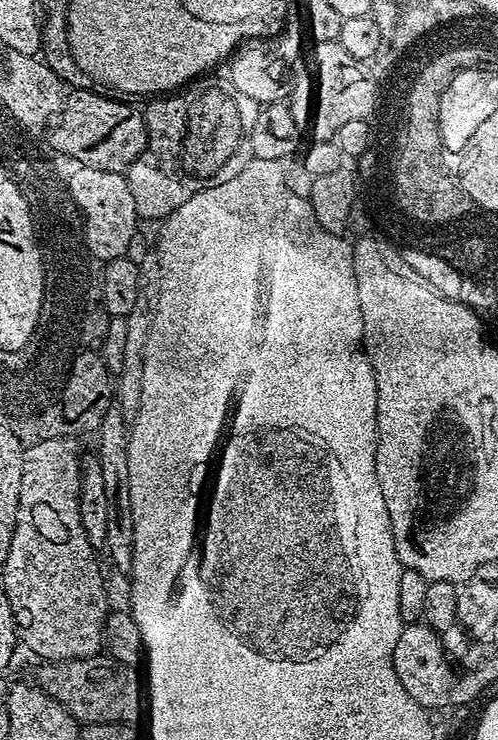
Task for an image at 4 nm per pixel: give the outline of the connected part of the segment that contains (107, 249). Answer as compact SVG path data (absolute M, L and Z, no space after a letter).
M82 164L72 176L72 190L87 217L88 241L92 243L89 250L96 258L125 255L129 251L127 248L132 240L132 231L136 224L138 225L134 194L130 194L127 175L123 171L116 171L112 168L91 168Z

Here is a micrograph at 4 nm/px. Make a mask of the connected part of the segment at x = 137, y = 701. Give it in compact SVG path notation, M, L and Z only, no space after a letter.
M93 654L41 663L38 686L50 694L77 721L90 724L126 724L141 719L146 704L142 676L131 664L112 659L111 655Z

